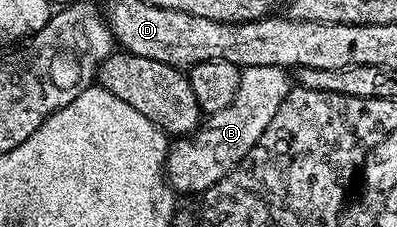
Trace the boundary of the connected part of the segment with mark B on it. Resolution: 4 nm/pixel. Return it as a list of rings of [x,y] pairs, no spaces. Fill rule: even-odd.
[[[249,66],[240,71],[239,89],[233,102],[225,110],[210,113],[194,132],[176,139],[168,147],[165,175],[176,193],[207,192],[247,157],[292,90],[292,77],[290,80],[287,76],[290,76],[288,69],[277,66]]]

